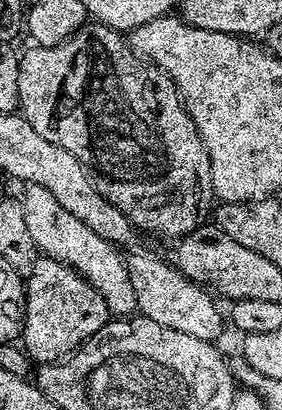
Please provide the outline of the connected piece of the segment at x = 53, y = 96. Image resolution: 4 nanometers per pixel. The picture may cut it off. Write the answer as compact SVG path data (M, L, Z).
M86 23L77 33L73 33L55 47L33 45L26 53L22 52L19 57L19 112L27 119L27 123L31 123L31 127L35 127L35 131L39 131L39 135L43 135L43 139L47 139L47 143L55 143L55 147L63 147L63 151L71 151L71 155L79 159L81 166L89 172L89 177L95 183L99 195L103 195L103 199L119 207L119 211L123 211L123 215L127 215L127 219L133 224L134 230L141 232L142 229L153 237L180 239L197 228L199 224L197 204L201 201L197 189L202 189L207 195L213 193L213 185L209 182L211 163L205 144L201 141L191 115L185 110L185 102L182 101L181 94L177 92L172 79L158 65L134 53L128 40L118 30L100 23Z

